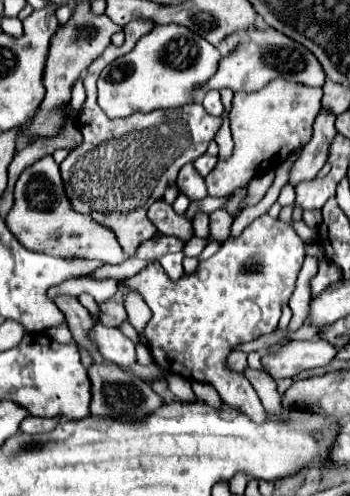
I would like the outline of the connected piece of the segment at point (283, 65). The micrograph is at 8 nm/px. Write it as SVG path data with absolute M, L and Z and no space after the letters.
M247 29L247 35L249 35L249 41L241 43L237 51L221 59L217 75L211 81L207 81L203 89L231 87L233 91L257 91L275 77L297 81L309 87L323 87L327 79L325 71L321 69L321 63L317 61L317 57L309 53L309 49L305 49L301 43L289 39L287 35L275 29L267 29L267 31Z

